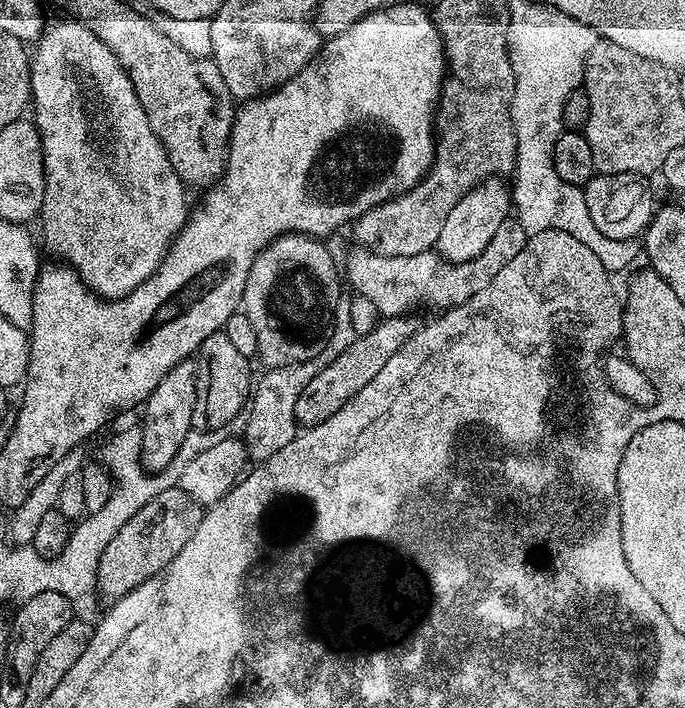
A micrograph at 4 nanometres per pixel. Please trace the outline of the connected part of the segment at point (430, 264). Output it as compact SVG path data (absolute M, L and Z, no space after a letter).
M509 218L505 224L498 226L498 234L494 234L490 246L486 246L478 258L461 264L451 264L435 250L413 256L381 256L373 254L367 247L356 246L348 256L350 288L356 296L372 300L379 315L384 318L415 313L419 304L435 310L460 308L475 301L479 292L487 293L497 283L499 271L527 246L529 237L519 222Z

